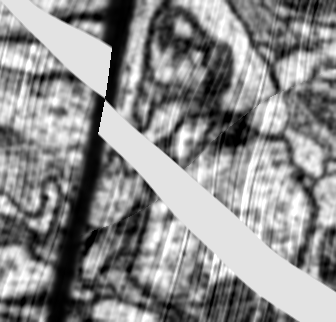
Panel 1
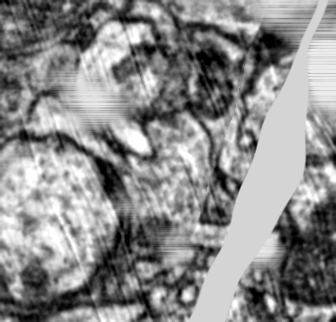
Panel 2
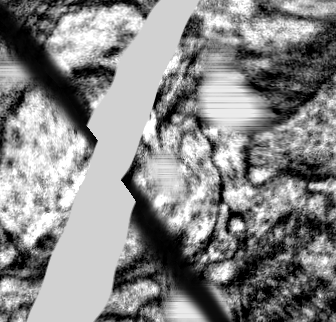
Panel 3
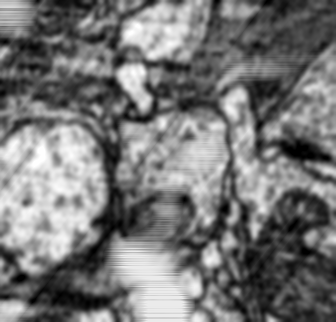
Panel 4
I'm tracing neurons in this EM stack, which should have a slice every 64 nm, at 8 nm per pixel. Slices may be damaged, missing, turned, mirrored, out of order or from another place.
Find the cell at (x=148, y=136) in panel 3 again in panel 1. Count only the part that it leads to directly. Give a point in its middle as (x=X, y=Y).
(x=164, y=118)

